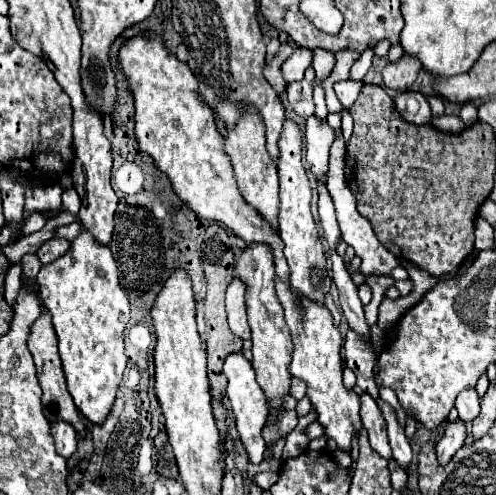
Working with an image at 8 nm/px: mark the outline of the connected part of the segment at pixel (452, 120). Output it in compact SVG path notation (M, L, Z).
M442 115L442 117L434 117L434 127L444 133L460 133L464 129L464 123L460 117Z

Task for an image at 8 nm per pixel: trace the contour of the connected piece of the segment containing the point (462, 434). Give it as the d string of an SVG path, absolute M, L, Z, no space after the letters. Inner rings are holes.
M456 419L454 423L446 421L444 435L438 441L438 445L436 445L438 461L440 463L448 463L452 459L452 455L464 445L464 439L466 439L466 425L460 419Z

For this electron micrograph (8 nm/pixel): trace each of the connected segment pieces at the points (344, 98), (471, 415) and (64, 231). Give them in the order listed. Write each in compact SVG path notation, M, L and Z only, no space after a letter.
M346 79L346 81L334 83L336 97L338 97L338 101L342 103L344 109L350 109L350 107L352 107L352 103L356 101L360 89L362 89L362 83L360 83L360 81L350 81L350 79Z
M476 389L462 391L456 399L456 409L458 409L458 415L464 423L474 421L478 417L478 411L480 411L480 397L478 397Z
M72 223L72 225L64 225L64 227L60 227L56 235L62 237L62 239L68 239L68 241L74 241L74 239L78 237L80 231L82 231L82 225L80 225L80 223Z

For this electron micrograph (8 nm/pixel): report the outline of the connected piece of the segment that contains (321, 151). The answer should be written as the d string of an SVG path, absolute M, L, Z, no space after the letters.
M316 117L306 119L306 159L316 179L326 179L328 149L332 147L336 133L328 123L320 123Z

